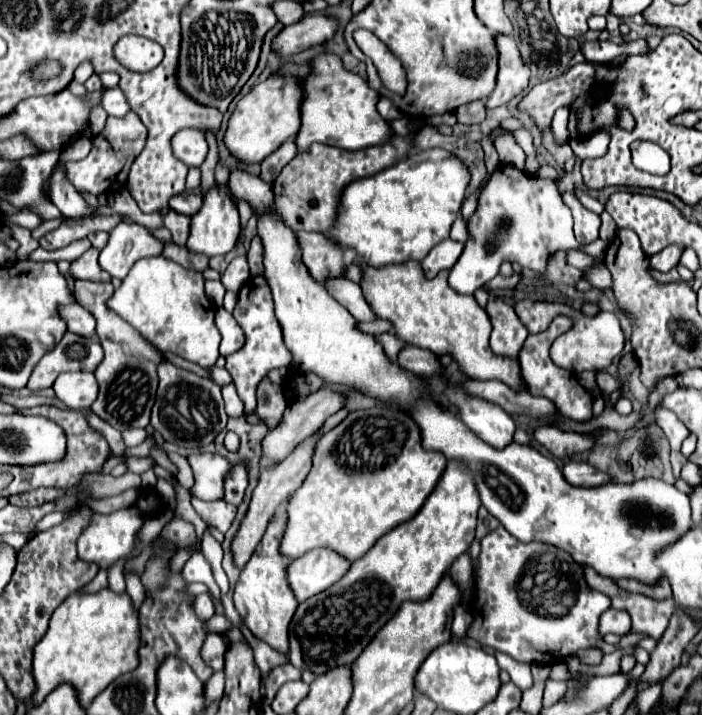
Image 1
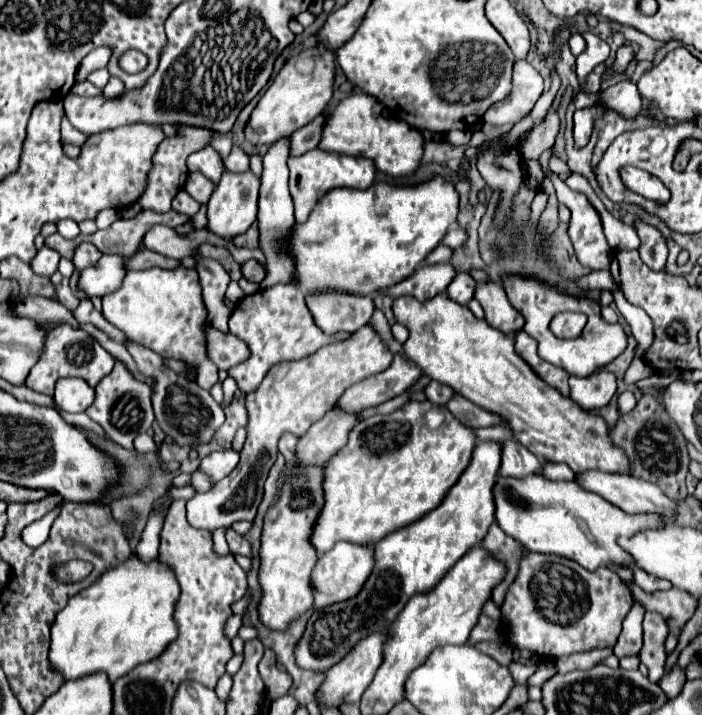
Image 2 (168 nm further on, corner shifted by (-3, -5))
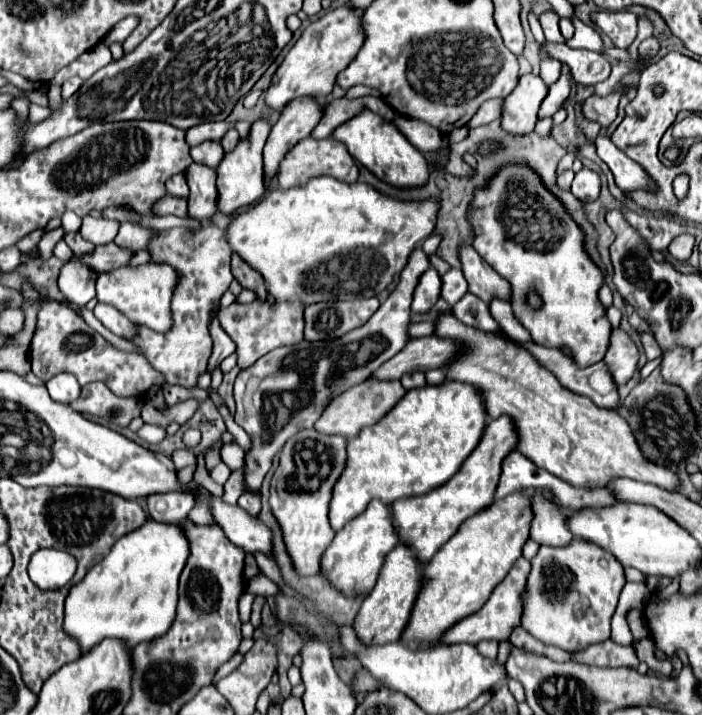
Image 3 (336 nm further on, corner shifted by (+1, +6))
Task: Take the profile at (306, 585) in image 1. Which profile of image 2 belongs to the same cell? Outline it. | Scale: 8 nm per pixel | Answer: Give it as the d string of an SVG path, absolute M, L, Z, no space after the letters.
M337 542L331 552L325 552L319 556L311 572L311 584L315 590L313 606L323 608L323 606L353 598L361 590L361 584L367 580L371 570L373 570L373 548L357 546L349 542Z

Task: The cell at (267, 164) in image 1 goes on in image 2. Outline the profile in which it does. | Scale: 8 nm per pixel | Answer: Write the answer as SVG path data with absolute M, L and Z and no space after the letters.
M317 116L307 126L293 132L289 138L289 156L301 156L301 154L317 148L319 140L321 140L321 126L323 126L323 116Z

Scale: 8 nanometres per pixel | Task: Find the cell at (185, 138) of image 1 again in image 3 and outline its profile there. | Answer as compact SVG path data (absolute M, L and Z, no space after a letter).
M203 141L201 145L191 147L191 157L195 163L215 169L223 159L223 147L219 141Z

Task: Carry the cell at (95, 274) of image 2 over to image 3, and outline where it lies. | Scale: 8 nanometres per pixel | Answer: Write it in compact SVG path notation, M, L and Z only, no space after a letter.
M69 261L61 267L59 291L75 305L85 305L95 297L95 273L75 261Z

